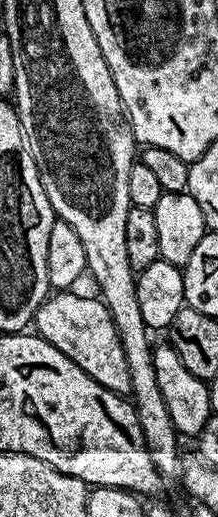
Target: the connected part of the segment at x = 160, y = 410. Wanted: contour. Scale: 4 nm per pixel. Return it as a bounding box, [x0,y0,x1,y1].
[50,190,184,479]

